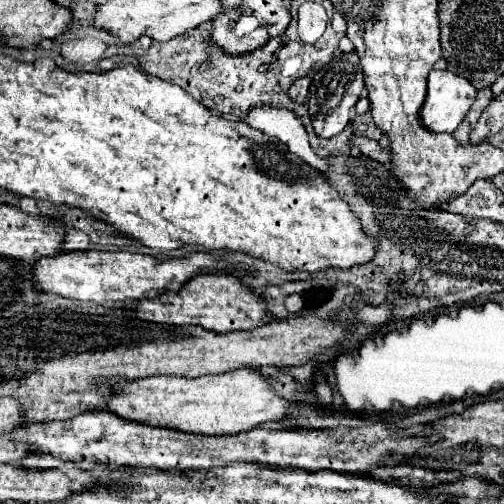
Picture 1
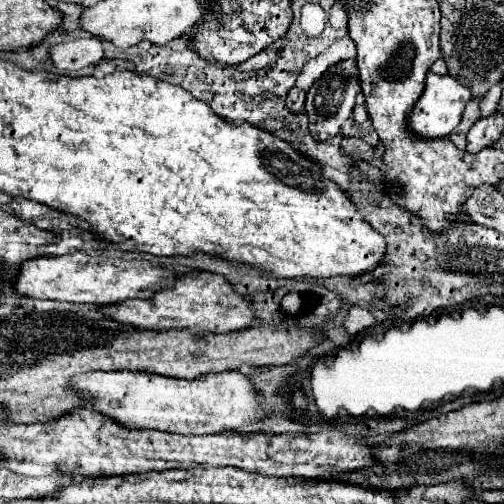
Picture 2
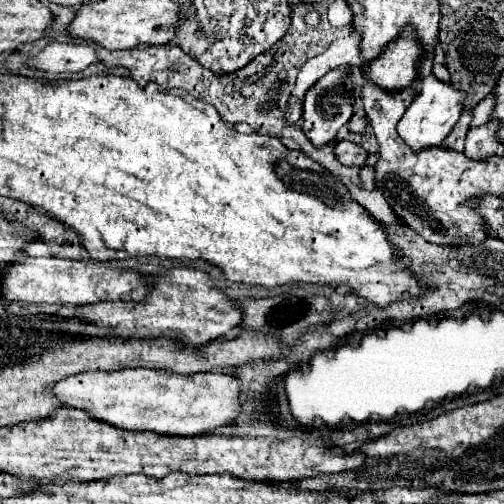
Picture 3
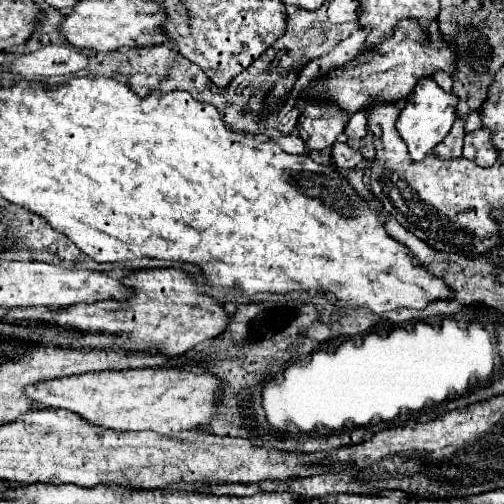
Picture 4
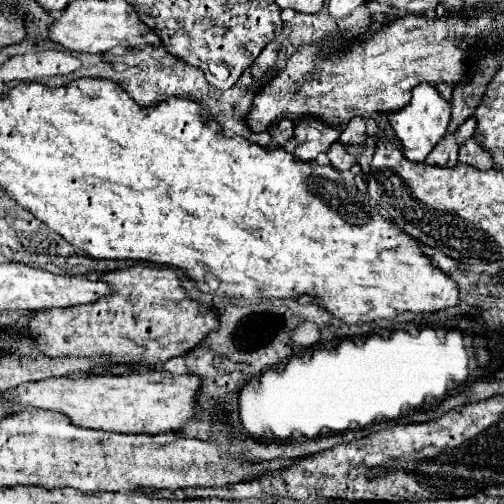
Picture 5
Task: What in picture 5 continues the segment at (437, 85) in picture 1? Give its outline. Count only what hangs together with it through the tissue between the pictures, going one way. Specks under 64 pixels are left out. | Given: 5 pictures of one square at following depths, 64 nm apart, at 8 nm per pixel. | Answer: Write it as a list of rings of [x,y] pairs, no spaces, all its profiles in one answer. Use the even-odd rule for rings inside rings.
[[[424,82],[424,84],[418,84],[412,90],[412,100],[410,100],[408,106],[392,112],[390,126],[392,126],[394,134],[398,136],[402,148],[404,148],[404,156],[408,160],[412,160],[412,162],[424,162],[426,160],[430,150],[448,132],[450,110],[452,110],[452,104],[448,100],[444,100],[444,96],[440,92],[436,92],[436,86]]]

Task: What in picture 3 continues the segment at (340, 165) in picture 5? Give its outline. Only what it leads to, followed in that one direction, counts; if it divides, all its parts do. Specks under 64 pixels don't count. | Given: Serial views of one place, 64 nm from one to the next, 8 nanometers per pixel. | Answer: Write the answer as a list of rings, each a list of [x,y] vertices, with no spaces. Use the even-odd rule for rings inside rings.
[[[348,140],[338,142],[336,148],[334,148],[334,154],[346,166],[354,166],[354,164],[362,166],[366,162],[366,158],[368,158],[368,152],[362,146],[358,146],[354,142],[348,142]]]

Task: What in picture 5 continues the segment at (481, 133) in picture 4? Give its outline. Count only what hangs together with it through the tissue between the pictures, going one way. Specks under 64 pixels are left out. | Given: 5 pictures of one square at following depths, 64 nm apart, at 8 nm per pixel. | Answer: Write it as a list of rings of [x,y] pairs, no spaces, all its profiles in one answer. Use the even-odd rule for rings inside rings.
[[[470,136],[470,138],[464,142],[464,146],[460,146],[458,162],[470,164],[470,166],[474,166],[474,168],[478,168],[478,170],[490,170],[490,168],[494,168],[492,154],[490,154],[486,148],[482,148],[478,136]]]

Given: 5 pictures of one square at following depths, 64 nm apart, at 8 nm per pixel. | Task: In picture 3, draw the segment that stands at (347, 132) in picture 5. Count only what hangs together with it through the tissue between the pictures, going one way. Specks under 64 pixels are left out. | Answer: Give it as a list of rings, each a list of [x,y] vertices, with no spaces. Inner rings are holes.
[[[360,104],[356,106],[354,116],[352,116],[350,122],[348,122],[348,128],[350,128],[352,132],[362,132],[362,130],[366,128],[366,112],[364,112],[364,108],[362,108]]]

